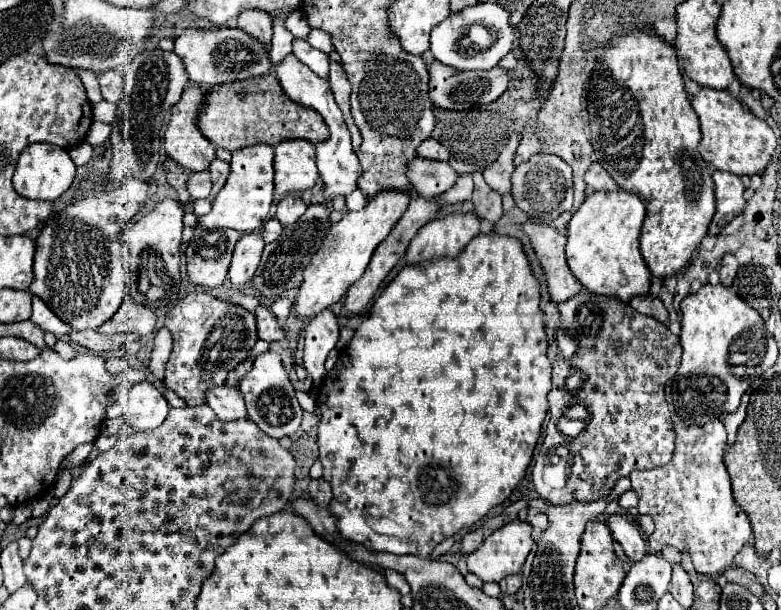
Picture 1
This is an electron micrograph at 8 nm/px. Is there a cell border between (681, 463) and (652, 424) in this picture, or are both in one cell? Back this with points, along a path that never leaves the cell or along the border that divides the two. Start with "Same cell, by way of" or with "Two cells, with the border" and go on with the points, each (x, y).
Two cells, with the border (629, 478), (629, 475), (633, 471), (659, 468), (660, 466), (666, 465), (667, 463), (671, 462), (676, 447), (675, 429)

